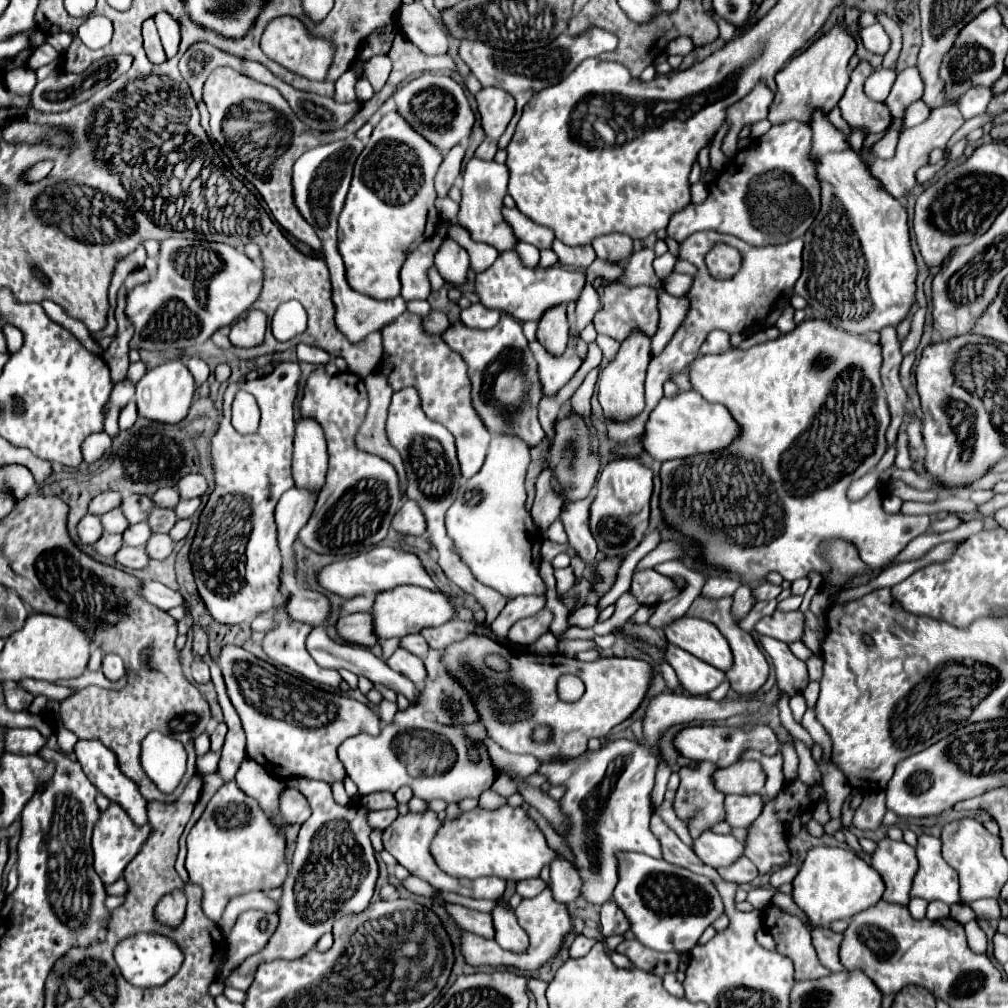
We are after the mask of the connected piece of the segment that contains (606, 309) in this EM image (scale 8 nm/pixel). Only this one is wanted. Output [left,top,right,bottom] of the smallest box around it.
[593,282,659,342]

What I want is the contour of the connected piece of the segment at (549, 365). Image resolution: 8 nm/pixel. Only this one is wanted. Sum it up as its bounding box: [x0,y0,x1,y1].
[529,340,581,396]

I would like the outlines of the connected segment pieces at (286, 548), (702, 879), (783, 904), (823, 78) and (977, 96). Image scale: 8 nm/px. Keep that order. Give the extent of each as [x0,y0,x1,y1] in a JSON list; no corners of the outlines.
[[275,490,315,574],[613,852,725,952],[769,892,801,916],[769,28,855,124],[959,86,993,120]]

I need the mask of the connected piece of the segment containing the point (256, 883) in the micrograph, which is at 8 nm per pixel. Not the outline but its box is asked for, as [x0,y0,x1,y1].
[185,782,289,923]

